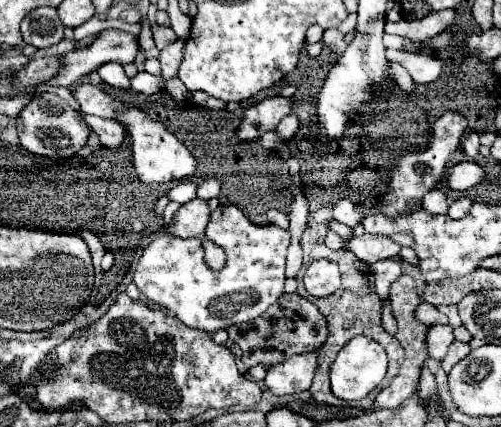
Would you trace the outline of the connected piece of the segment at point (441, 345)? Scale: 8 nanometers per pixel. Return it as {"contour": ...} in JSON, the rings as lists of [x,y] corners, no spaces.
{"contour":[[[432,325],[426,335],[426,345],[428,345],[428,355],[436,361],[442,361],[450,343],[454,341],[452,327],[450,325]]]}

